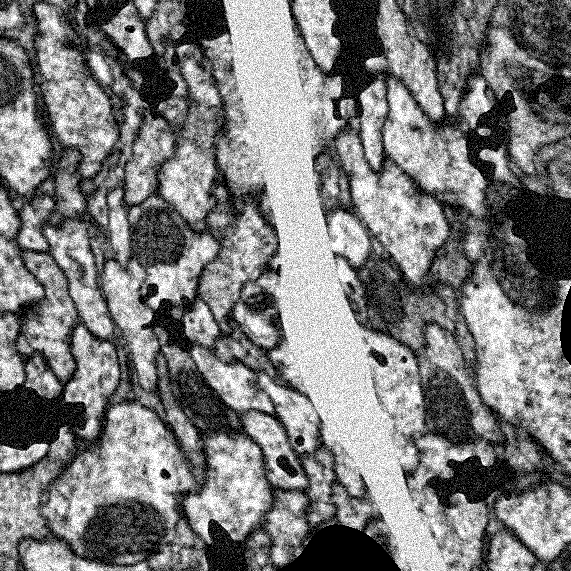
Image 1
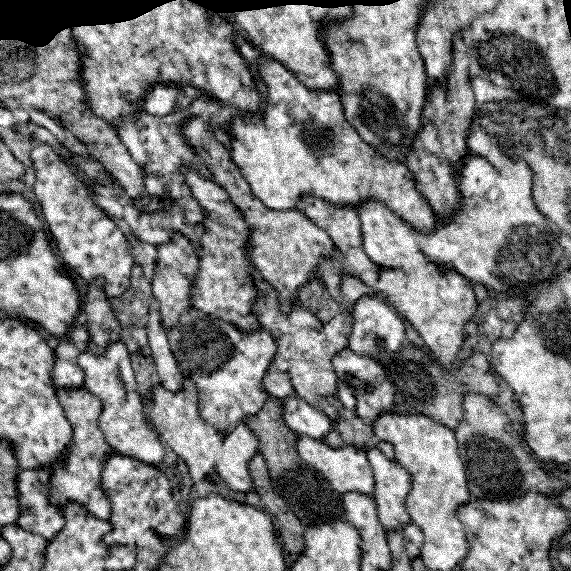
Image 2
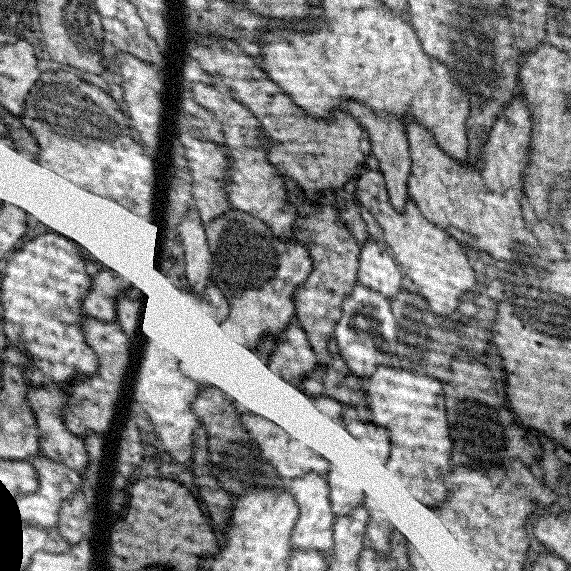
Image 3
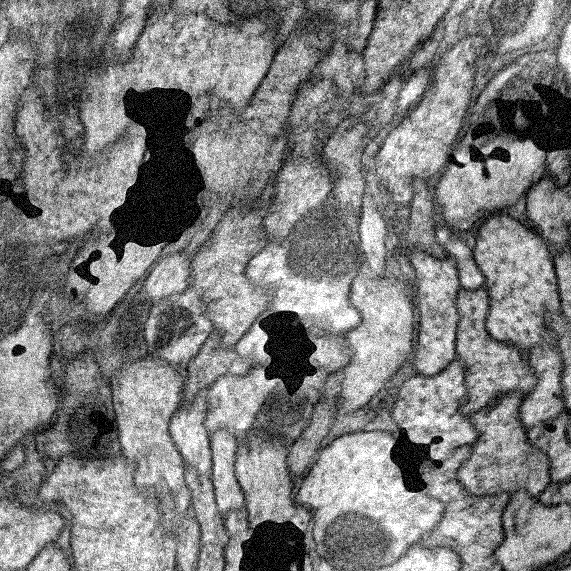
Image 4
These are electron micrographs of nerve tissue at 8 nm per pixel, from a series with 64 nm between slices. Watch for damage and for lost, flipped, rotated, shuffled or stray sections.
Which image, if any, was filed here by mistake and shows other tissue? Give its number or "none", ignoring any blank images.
none

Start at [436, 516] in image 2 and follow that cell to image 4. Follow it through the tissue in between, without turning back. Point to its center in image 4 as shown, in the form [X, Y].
[142, 395]

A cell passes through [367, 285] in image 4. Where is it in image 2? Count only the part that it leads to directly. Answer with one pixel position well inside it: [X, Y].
[176, 415]

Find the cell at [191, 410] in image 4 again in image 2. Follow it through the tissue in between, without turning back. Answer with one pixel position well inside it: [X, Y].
[392, 481]

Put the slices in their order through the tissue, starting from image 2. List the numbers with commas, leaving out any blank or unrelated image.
2, 1, 3, 4

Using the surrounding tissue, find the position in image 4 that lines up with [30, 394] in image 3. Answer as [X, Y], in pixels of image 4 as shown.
[557, 360]

